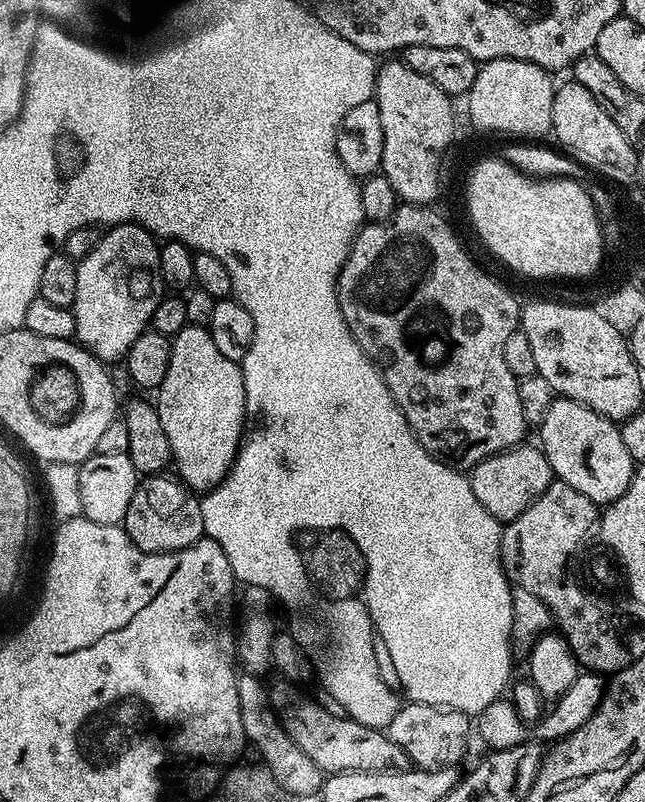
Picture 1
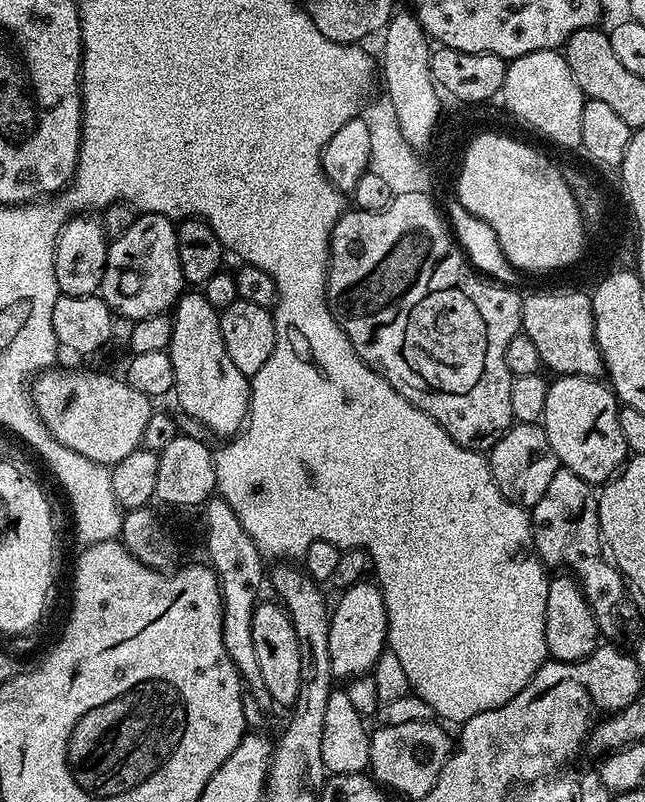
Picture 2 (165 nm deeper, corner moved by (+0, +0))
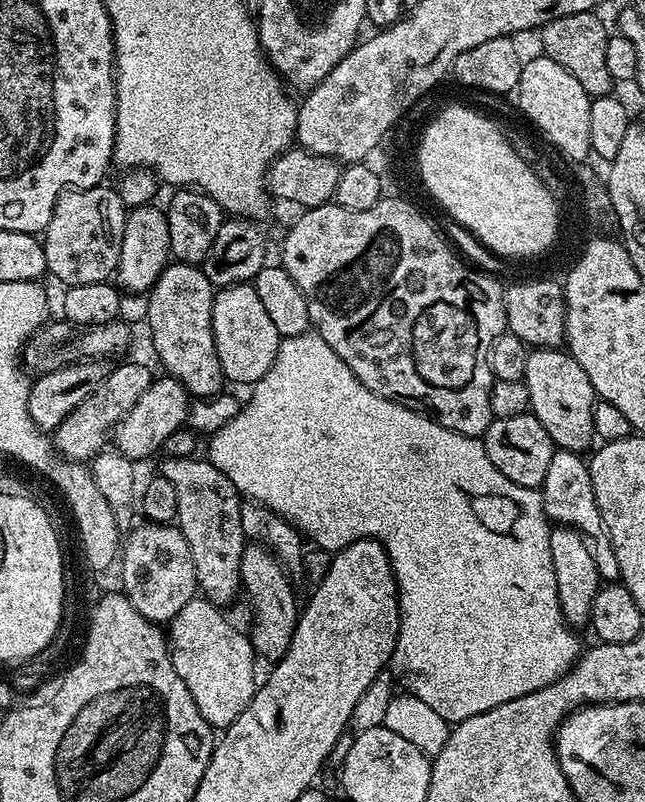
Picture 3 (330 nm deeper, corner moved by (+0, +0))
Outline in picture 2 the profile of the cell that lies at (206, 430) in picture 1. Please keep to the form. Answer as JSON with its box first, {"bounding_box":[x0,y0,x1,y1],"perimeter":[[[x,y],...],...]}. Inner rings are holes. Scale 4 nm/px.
{"bounding_box":[167,290,250,438],"perimeter":[[[188,290],[177,299],[174,311],[171,313],[172,337],[167,346],[168,357],[174,368],[174,397],[180,403],[180,408],[192,420],[197,420],[204,428],[209,428],[216,436],[231,438],[241,431],[248,414],[248,398],[250,395],[249,377],[243,376],[230,362],[226,348],[222,346],[220,333],[220,312],[206,302],[203,293],[198,290]]]}

